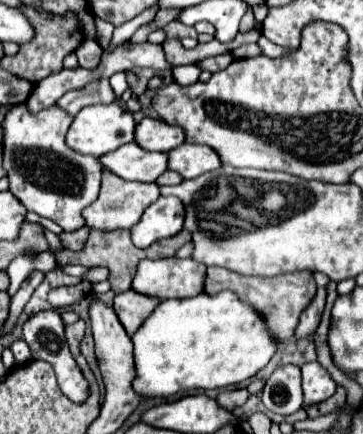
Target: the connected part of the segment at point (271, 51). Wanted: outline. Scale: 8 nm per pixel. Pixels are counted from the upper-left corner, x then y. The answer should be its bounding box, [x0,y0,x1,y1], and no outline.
[257,37,297,57]

